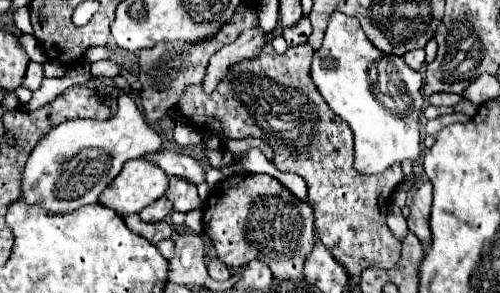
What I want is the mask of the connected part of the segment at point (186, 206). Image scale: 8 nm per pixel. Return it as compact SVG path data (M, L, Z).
M170 178L170 186L166 190L166 198L172 202L176 212L190 212L202 208L196 186L184 178Z

